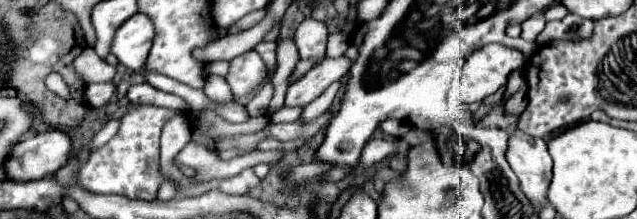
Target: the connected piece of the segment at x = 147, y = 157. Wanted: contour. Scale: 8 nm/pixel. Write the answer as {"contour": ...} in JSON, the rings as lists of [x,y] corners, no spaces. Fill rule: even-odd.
{"contour":[[[135,105],[135,109],[121,119],[117,135],[109,143],[91,153],[89,161],[79,171],[79,183],[93,193],[103,193],[103,195],[117,193],[129,199],[155,201],[157,191],[165,181],[165,177],[161,177],[161,167],[159,167],[161,129],[165,121],[171,119],[173,115],[175,111],[171,109],[153,105]]]}

